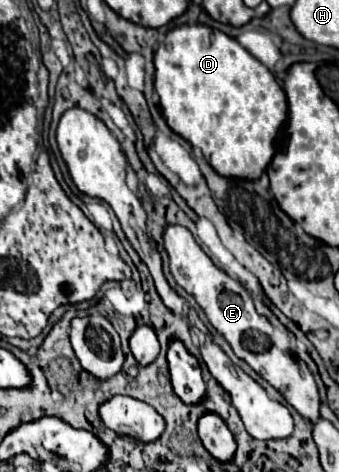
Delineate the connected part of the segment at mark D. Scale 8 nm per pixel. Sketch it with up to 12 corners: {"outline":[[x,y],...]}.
{"outline":[[167,32],[155,90],[227,178],[259,178],[287,100],[235,38]]}

